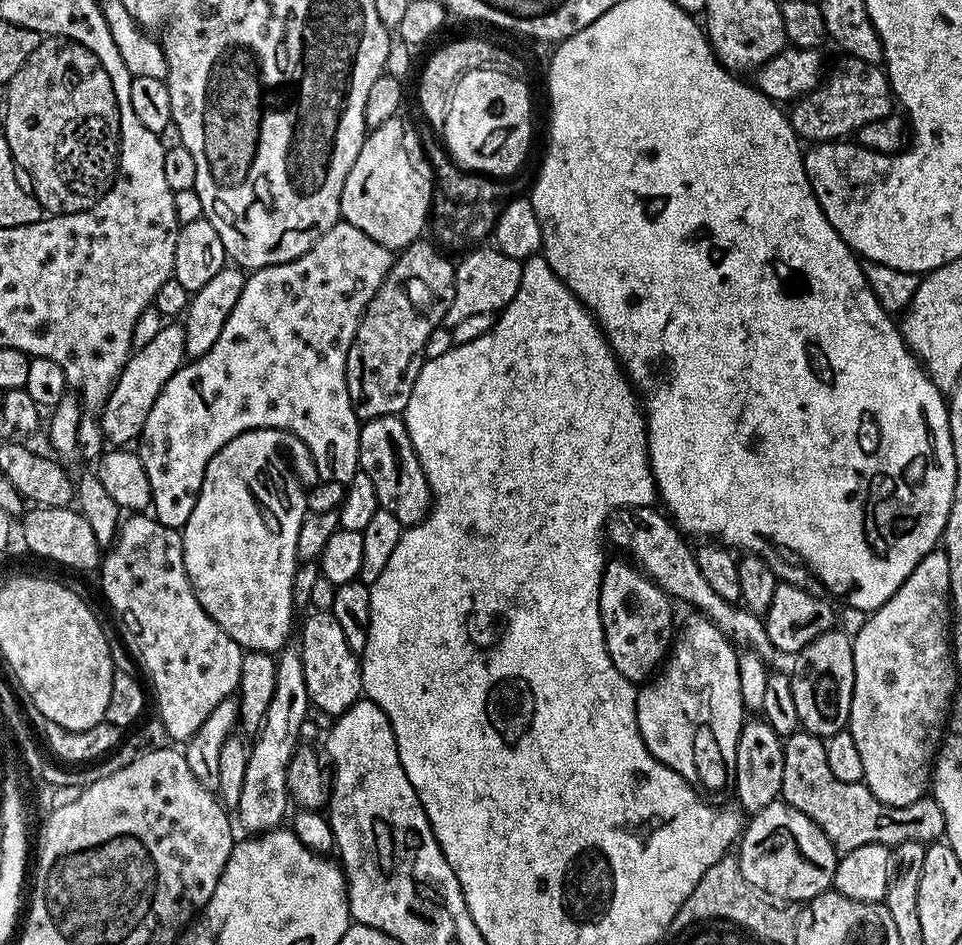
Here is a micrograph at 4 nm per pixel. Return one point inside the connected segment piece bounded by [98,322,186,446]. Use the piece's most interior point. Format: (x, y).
(149, 368)

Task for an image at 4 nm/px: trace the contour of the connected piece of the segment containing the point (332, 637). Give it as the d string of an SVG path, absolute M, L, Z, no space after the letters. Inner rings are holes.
M316 610L304 624L300 632L300 657L304 660L306 674L306 690L311 707L325 712L329 718L342 715L350 706L354 706L362 696L360 682L361 657L353 652L350 642L346 642L346 634L342 634L342 626L338 626L331 611Z

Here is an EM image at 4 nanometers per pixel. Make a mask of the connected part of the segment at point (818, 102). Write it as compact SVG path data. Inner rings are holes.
M850 55L829 71L812 92L795 101L790 108L792 129L804 142L836 142L839 136L851 137L866 122L878 122L893 115L894 97L887 71L880 64L862 62Z

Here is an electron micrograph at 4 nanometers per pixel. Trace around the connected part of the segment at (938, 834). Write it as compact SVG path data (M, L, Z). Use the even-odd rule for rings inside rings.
M797 730L784 740L784 769L782 770L783 803L794 806L806 814L824 831L837 853L858 850L867 844L894 845L917 840L925 846L944 836L942 806L931 795L906 806L884 804L861 782L838 782L826 766L826 743L821 737Z

